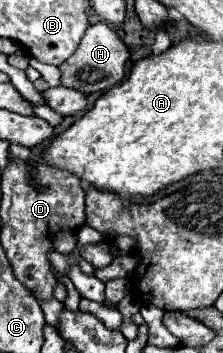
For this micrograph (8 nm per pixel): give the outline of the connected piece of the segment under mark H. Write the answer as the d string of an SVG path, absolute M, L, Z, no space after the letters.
M99 22L99 24L93 24L85 32L75 54L65 64L59 66L59 70L63 74L61 82L69 88L79 88L79 92L83 92L83 94L105 92L105 90L117 86L125 78L127 60L129 60L129 50L127 50L125 42L117 36L117 32L109 24Z

